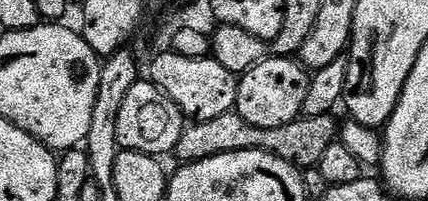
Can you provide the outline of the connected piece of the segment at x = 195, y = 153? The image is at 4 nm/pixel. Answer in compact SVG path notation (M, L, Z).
M233 110L220 117L212 117L212 121L191 122L180 137L176 155L179 155L182 163L195 163L208 157L216 157L220 153L267 151L299 169L317 167L328 145L332 145L339 138L340 123L334 118L333 114L320 117L302 115L288 125L280 125L280 129L256 129L256 125L248 125L248 121L244 121L244 117L240 117L237 110Z

